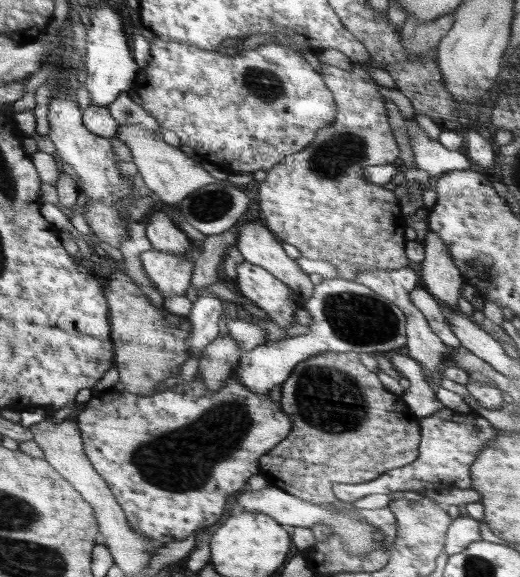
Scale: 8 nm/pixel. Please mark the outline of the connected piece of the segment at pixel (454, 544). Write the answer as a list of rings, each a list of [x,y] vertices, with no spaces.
[[[460,514],[448,527],[443,553],[448,557],[459,554],[478,540],[482,540],[479,520]]]

